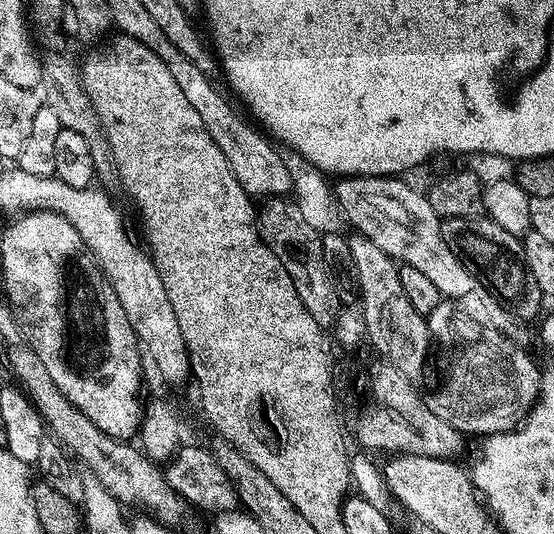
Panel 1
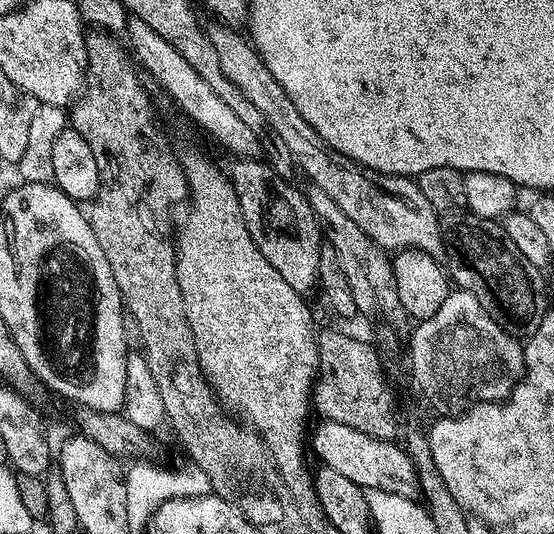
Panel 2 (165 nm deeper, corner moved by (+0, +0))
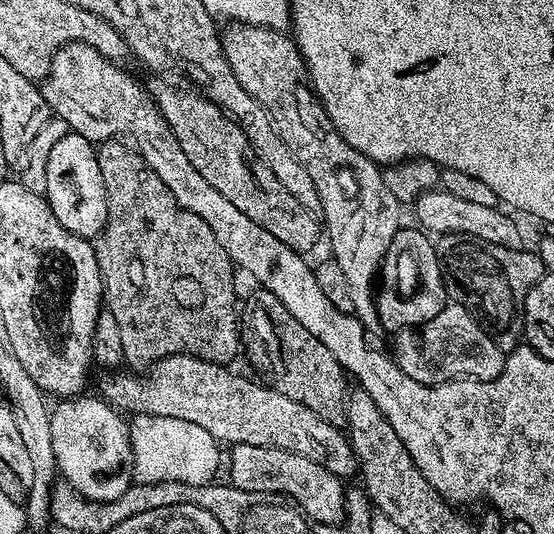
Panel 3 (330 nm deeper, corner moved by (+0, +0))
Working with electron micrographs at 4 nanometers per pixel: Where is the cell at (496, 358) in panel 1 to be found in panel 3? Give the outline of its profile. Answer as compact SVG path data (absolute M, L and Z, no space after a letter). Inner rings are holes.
M452 302L445 306L429 324L423 325L419 331L411 328L399 329L395 333L396 352L394 351L397 366L410 378L430 385L444 384L448 380L459 380L461 378L469 380L493 380L498 378L498 374L502 374L504 369L506 353L493 342L492 333L488 331L487 327L475 315L472 317L467 311L471 312L463 303Z

